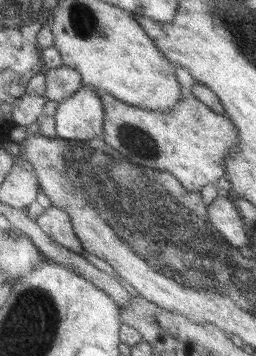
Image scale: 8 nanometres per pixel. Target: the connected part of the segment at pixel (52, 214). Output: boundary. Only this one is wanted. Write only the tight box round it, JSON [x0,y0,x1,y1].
[37,204,84,254]

